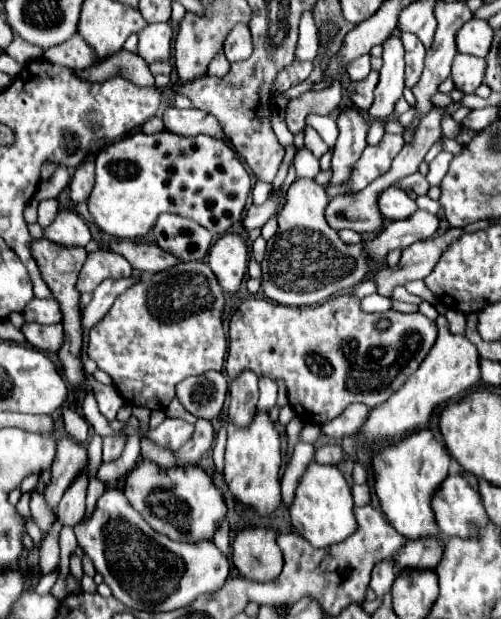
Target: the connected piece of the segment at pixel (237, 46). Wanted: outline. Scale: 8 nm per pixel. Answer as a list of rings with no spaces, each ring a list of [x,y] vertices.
[[[236,23],[236,25],[232,27],[232,31],[228,33],[228,37],[226,37],[226,41],[224,41],[224,53],[226,53],[228,61],[246,59],[246,57],[252,53],[252,41],[250,41],[248,25]]]

